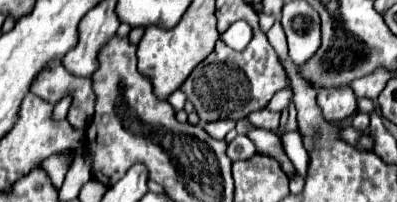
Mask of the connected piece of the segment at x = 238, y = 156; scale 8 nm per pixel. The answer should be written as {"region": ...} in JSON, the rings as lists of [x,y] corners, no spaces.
{"region":[[[237,136],[227,146],[227,154],[229,154],[231,160],[247,160],[247,158],[253,158],[257,154],[257,148],[247,136]]]}

